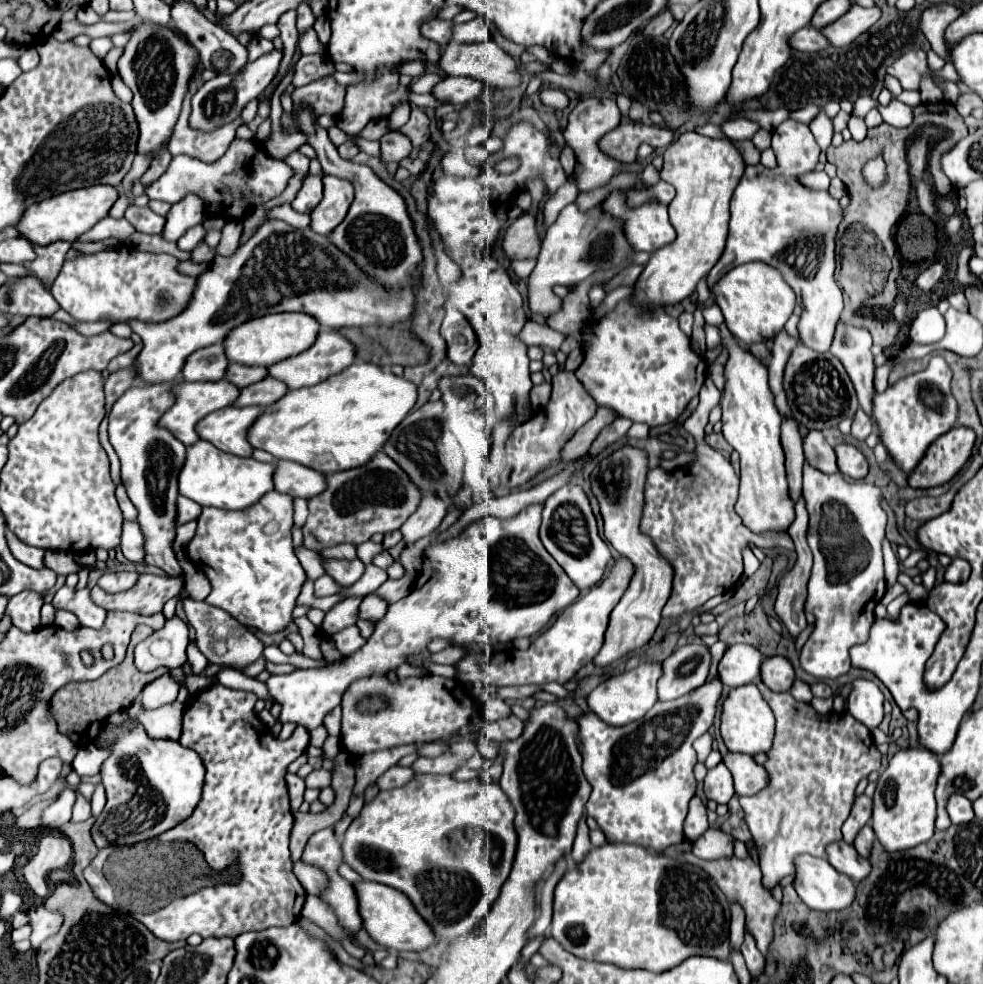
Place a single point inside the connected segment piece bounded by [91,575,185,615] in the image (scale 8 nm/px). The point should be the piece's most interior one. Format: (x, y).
(153, 591)

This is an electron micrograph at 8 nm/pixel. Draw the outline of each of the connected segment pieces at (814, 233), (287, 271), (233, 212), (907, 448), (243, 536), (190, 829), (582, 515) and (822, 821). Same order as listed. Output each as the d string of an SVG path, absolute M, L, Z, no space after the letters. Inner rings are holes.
M793 119L783 121L773 131L773 151L777 155L775 169L747 165L731 199L731 223L725 251L709 271L707 283L709 287L715 285L723 273L749 261L765 261L777 267L803 307L797 323L801 343L813 351L825 353L831 347L835 323L843 309L833 257L835 233L843 209L827 191L811 191L799 183L799 175L813 171L821 153L805 123Z
M271 219L271 223L263 223L263 227L261 227L235 255L231 255L231 257L215 257L215 261L212 262L211 267L209 267L203 275L199 275L197 287L195 287L195 293L193 293L193 299L191 299L191 303L187 305L187 309L185 309L181 315L177 315L177 317L173 317L173 319L169 319L169 321L165 321L165 323L129 321L131 329L143 339L143 349L141 349L141 353L139 353L137 359L135 359L137 379L139 379L143 385L157 385L157 383L173 381L173 379L177 379L177 377L181 375L181 367L183 367L187 355L191 355L191 351L197 351L197 349L207 347L207 345L211 345L211 343L221 343L221 341L225 339L225 335L227 335L233 327L237 327L237 325L241 325L241 323L245 323L245 321L249 321L249 319L253 319L253 317L263 317L263 315L269 315L269 313L283 313L283 311L303 311L303 313L315 317L317 323L319 323L321 327L327 327L327 329L363 327L363 325L393 325L393 323L401 323L401 321L411 321L411 319L413 319L413 315L415 315L415 295L413 295L413 291L409 291L409 289L403 289L403 291L397 291L397 293L395 293L395 291L385 291L383 287L379 287L379 283L375 283L373 279L369 279L367 275L363 275L363 271L361 271L347 255L343 255L327 237L323 237L323 235L311 231L311 229L295 229L295 227L287 225L285 221Z
M235 139L229 151L223 155L223 159L219 159L219 163L201 163L199 159L193 159L189 155L173 157L167 171L149 187L145 187L145 193L149 195L149 199L167 201L167 203L177 203L187 193L197 193L205 199L209 215L241 219L255 205L281 195L293 173L295 171L285 161L271 159L255 139L251 141Z
M933 357L929 367L899 379L883 393L873 397L873 423L879 431L879 441L887 449L893 463L911 473L923 457L923 451L943 433L947 433L957 419L957 401L951 395L951 369L943 357Z
M271 491L269 495L263 495L263 499L259 499L251 507L239 509L239 511L203 507L197 535L189 543L189 559L211 581L213 591L207 597L207 603L231 613L233 619L237 619L249 629L259 629L263 633L283 631L293 621L293 609L297 605L301 585L307 579L293 551L291 527L293 527L293 499L291 495L283 495L279 491Z
M213 685L213 689L207 689L207 691L201 691L201 693L197 693L189 703L187 703L187 709L185 709L185 717L183 717L183 735L181 735L181 743L185 745L185 747L191 747L193 751L197 751L199 753L199 757L203 759L203 763L205 763L205 769L207 769L207 775L205 775L205 785L203 785L203 797L201 797L201 801L199 801L199 805L195 807L195 811L193 811L193 815L187 819L187 821L183 821L179 827L175 827L175 829L169 829L167 833L163 833L163 835L159 835L159 837L155 837L155 839L151 839L151 841L141 841L139 845L137 845L137 849L135 847L123 847L123 851L119 851L121 847L105 847L105 849L99 849L99 853L97 853L97 857L89 863L89 867L85 869L85 877L87 877L87 881L91 883L91 889L93 889L93 893L95 893L95 897L97 899L101 899L103 903L107 903L107 905L115 905L113 909L119 909L119 911L127 911L127 913L131 913L131 915L139 915L139 921L147 927L147 929L151 929L151 933L155 935L155 937L159 937L159 939L163 939L163 941L183 941L183 939L187 939L189 935L193 935L193 933L199 933L201 937L237 937L237 935L241 935L241 933L245 933L245 931L263 931L263 929L267 929L267 927L287 927L287 925L291 925L291 923L295 923L297 919L299 919L299 913L301 913L301 907L303 907L303 903L305 903L305 891L303 891L303 887L301 887L301 883L297 881L297 877L293 875L293 863L291 863L291 853L289 853L289 833L291 833L291 827L293 827L293 813L291 813L291 809L289 809L289 795L287 795L287 783L285 783L285 773L287 773L287 765L291 763L291 761L295 761L301 753L305 753L305 749L307 749L307 745L309 745L309 731L305 729L305 727L295 727L295 731L293 731L293 735L287 739L287 741L279 741L277 737L273 737L271 735L271 731L269 731L269 727L267 725L263 725L261 723L261 719L255 715L255 711L253 711L253 705L255 705L255 701L257 701L257 697L253 695L253 693L247 693L247 691L235 691L235 689L229 689L229 687L223 687L223 685ZM229 869L233 869L233 873L235 873L235 883L217 883L217 877L223 881L225 877L223 875L227 875L229 877L229 873L225 873L225 871L229 871Z
M565 485L555 491L543 509L543 523L541 523L541 541L545 549L553 555L553 559L565 569L571 581L579 589L589 589L603 579L605 567L611 559L609 545L599 537L597 519L591 511L591 503L587 493L579 485Z
M761 681L757 687L777 719L773 747L767 753L767 761L763 763L769 773L769 783L763 791L759 791L759 795L739 797L739 803L745 811L745 823L759 851L763 885L771 889L779 885L781 877L793 875L795 855L809 853L813 857L825 857L825 847L841 839L841 825L849 817L855 799L855 787L865 775L881 767L881 753L873 743L871 731L855 721L847 711L819 715L811 703L795 701L791 693L773 693Z

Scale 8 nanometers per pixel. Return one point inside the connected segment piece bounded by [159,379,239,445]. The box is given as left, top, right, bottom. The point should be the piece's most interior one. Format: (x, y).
(193, 401)

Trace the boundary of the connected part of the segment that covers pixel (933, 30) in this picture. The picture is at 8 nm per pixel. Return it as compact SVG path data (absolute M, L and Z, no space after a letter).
M941 3L941 5L933 5L929 9L925 9L921 13L921 21L919 21L919 29L923 31L923 35L927 37L927 41L931 43L931 49L943 57L945 61L949 59L949 51L945 47L945 39L943 39L943 31L947 29L947 25L951 21L955 21L959 17L959 9L955 5L949 3Z

